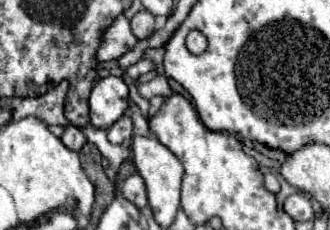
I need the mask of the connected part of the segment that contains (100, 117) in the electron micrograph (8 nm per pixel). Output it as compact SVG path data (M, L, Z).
M108 75L94 85L88 103L92 125L98 129L108 129L124 115L130 103L128 85L124 83L122 77Z

